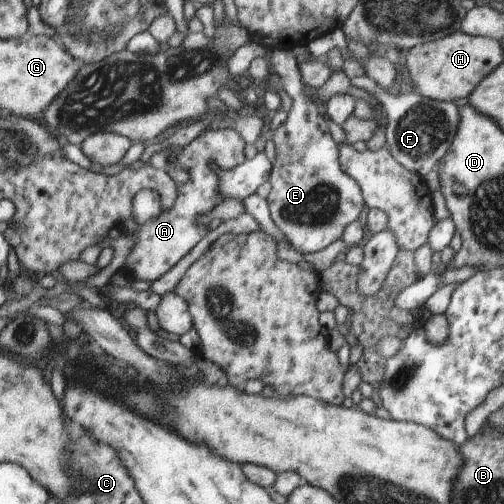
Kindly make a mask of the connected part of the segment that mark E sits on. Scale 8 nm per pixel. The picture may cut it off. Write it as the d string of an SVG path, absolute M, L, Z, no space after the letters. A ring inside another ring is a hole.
M291 48L272 49L269 62L271 71L280 75L282 88L291 98L292 104L285 121L269 135L275 148L275 160L268 176L271 189L265 200L273 224L285 236L286 241L297 252L311 254L311 252L317 252L317 250L329 246L329 242L339 240L345 226L351 224L353 220L357 220L357 216L363 210L360 186L339 166L338 146L335 146L335 142L331 140L331 136L327 132L325 117L319 114L320 108L317 108L317 104L309 104L313 100L309 100L309 96L305 96L307 92L305 92L305 86L300 82L295 55Z

